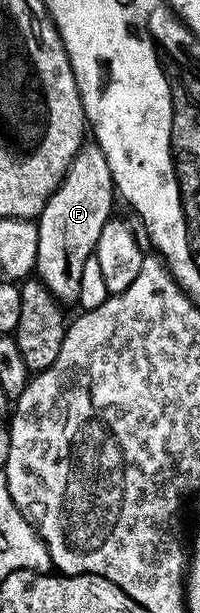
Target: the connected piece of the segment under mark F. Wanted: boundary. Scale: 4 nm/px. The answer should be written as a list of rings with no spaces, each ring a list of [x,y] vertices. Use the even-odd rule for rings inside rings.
[[[96,141],[82,143],[79,153],[71,161],[63,181],[55,189],[35,222],[39,233],[39,253],[35,268],[36,278],[63,305],[77,303],[83,264],[97,250],[99,233],[114,214],[115,188],[111,165],[103,157],[103,149]]]

